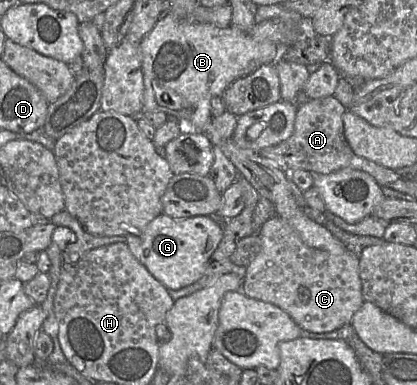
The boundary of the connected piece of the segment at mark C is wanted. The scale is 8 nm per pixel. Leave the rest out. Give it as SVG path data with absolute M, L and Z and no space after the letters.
M274 216L265 222L258 232L262 248L247 266L241 291L248 297L271 303L284 310L303 330L327 333L351 323L353 315L364 302L359 276L360 258L346 251L335 255L307 246L297 231L284 219Z

